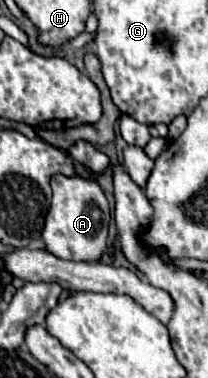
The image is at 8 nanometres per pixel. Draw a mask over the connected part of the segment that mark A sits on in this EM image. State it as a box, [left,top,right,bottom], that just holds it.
[43,175,109,261]

